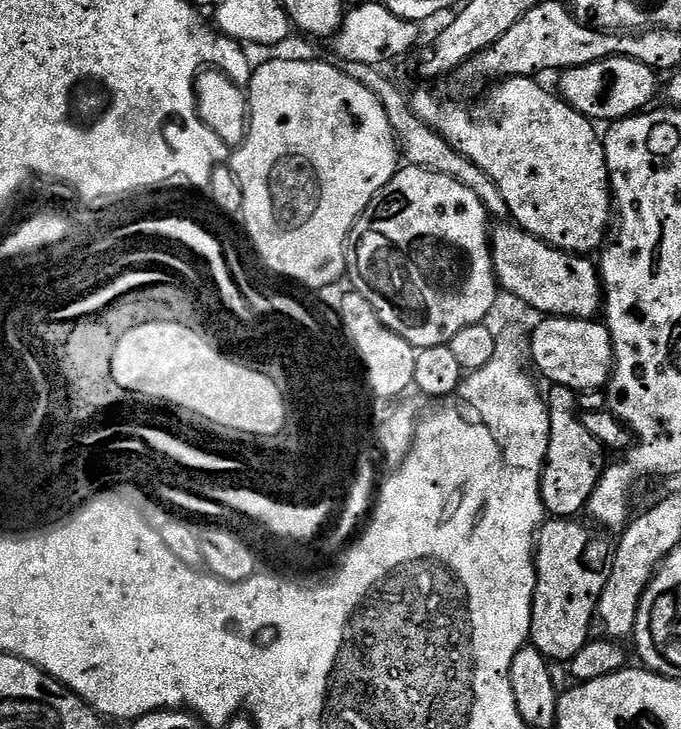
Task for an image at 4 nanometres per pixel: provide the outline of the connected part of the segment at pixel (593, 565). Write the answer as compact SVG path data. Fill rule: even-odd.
M552 518L540 525L540 531L536 538L536 547L534 549L534 563L536 566L536 589L534 590L534 598L532 599L532 634L530 637L531 647L537 648L542 655L550 662L557 662L556 660L564 660L570 662L578 654L584 646L590 641L593 635L592 624L594 628L594 621L597 619L596 607L602 598L602 590L606 590L606 582L610 582L610 570L612 563L616 557L617 541L612 540L600 528L591 528L588 524L579 524L581 521L576 518Z

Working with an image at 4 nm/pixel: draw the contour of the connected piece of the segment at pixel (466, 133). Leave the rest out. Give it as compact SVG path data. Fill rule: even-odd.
M530 76L501 79L487 93L485 117L475 116L470 109L459 108L456 104L440 104L439 98L432 92L411 93L410 103L419 120L425 120L433 132L437 132L463 156L470 158L470 162L474 162L474 166L478 166L478 170L482 170L491 178L494 186L498 186L498 194L502 194L508 216L517 228L564 252L599 253L609 239L608 223L614 220L612 185L608 179L604 141L601 133L596 133L597 125L593 121L571 108L559 95L551 96L538 81Z

